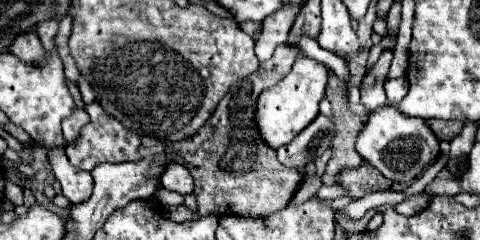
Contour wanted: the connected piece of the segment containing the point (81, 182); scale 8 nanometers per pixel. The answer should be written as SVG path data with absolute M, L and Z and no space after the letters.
M62 148L62 152L46 152L52 172L58 178L58 182L62 184L62 194L72 202L86 202L88 196L92 194L92 174L74 168L68 158L66 152Z

